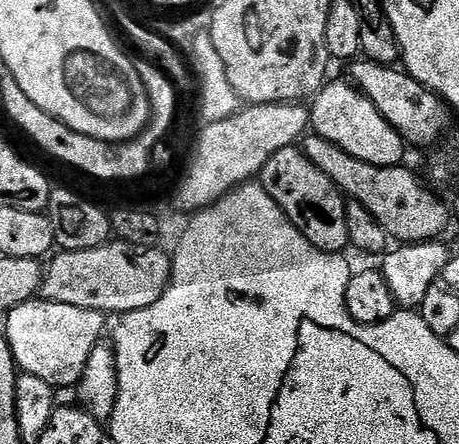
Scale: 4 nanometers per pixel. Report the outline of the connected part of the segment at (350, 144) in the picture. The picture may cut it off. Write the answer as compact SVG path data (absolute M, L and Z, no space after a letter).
M328 81L315 95L309 106L309 126L318 137L345 148L349 156L365 160L374 166L397 166L404 161L403 146L405 139L391 127L389 120L377 112L377 108L363 93L355 89L350 81Z

